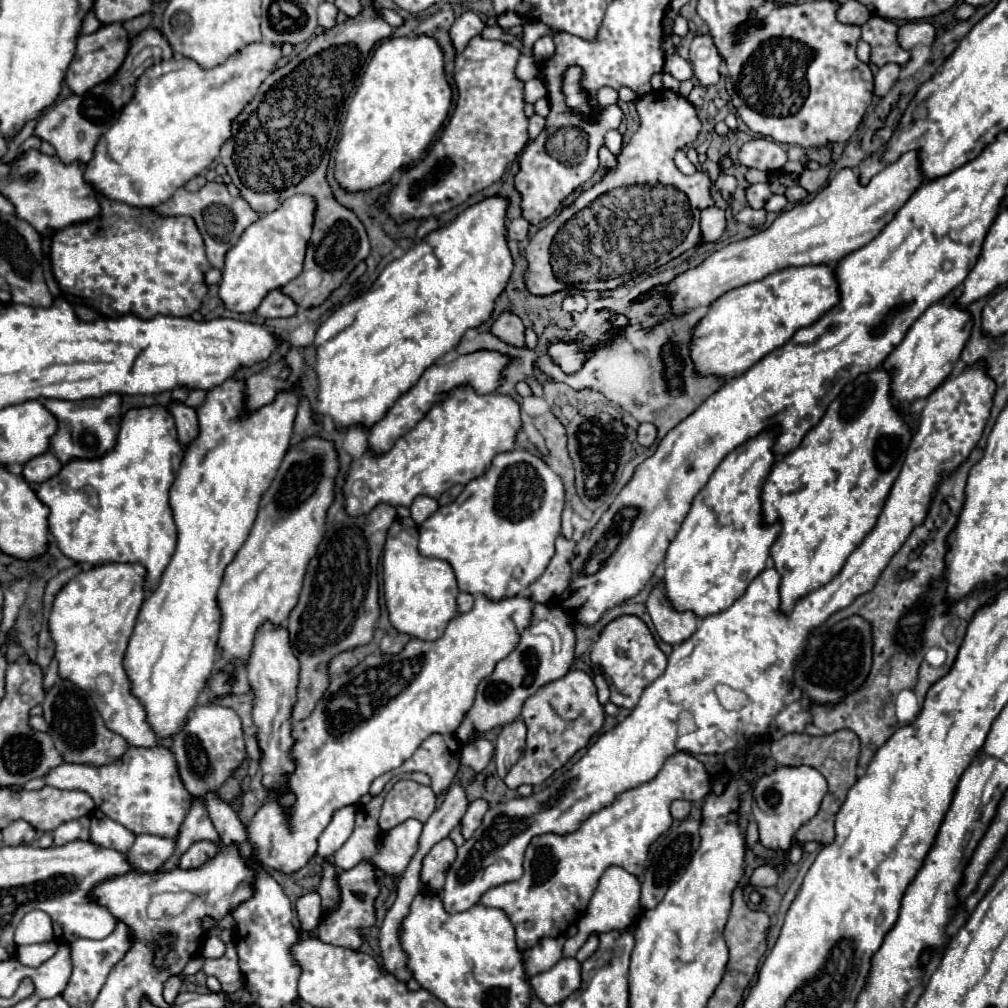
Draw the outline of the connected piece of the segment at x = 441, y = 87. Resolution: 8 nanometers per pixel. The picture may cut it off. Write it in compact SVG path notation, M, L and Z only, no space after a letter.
M431 37L385 39L358 80L335 155L335 179L351 193L375 189L389 181L397 169L417 161L441 129L451 107L443 53Z

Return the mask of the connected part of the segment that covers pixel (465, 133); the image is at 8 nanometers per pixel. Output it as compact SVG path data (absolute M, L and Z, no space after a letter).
M473 37L463 53L455 57L453 79L457 85L457 111L453 111L443 135L433 143L431 151L423 161L411 165L403 171L395 189L389 191L391 205L385 205L387 213L397 221L403 223L407 219L427 219L431 215L445 213L461 203L465 203L471 195L487 189L489 185L497 183L505 173L507 165L523 151L527 145L527 117L523 113L523 83L515 77L515 65L521 51L503 41L487 41L483 37Z

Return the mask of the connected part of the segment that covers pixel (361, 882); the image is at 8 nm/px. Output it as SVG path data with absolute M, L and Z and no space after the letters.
M359 863L349 871L343 871L339 875L339 889L341 889L341 903L337 907L337 911L329 913L319 929L317 929L317 937L325 943L331 945L341 945L347 949L359 949L361 947L361 935L359 929L361 927L369 927L375 923L375 909L373 909L373 901L379 895L379 883L375 881L373 875L375 867L369 863Z

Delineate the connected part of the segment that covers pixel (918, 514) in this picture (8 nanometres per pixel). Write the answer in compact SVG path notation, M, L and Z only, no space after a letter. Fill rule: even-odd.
M973 365L973 367L963 369L959 373L959 377L947 379L941 387L937 387L927 397L927 405L921 413L917 431L907 449L907 459L901 467L899 477L893 483L893 489L879 515L875 529L849 555L849 559L845 561L845 565L837 577L833 577L827 585L823 585L823 587L811 591L809 595L805 595L803 599L799 599L793 613L785 615L779 609L781 577L775 569L765 569L761 575L757 575L751 581L747 591L729 609L701 619L699 629L687 641L673 647L665 673L661 677L657 677L643 691L643 695L641 695L637 707L631 711L631 715L625 721L621 721L615 729L603 733L597 739L597 743L593 743L589 747L589 751L583 759L579 759L569 769L557 771L555 773L557 777L551 781L551 785L533 793L531 797L521 797L521 799L511 799L505 803L491 805L483 817L481 827L475 831L475 835L469 841L465 841L459 847L457 859L449 867L449 873L447 873L443 891L441 891L441 899L443 899L447 913L465 911L465 909L473 907L475 903L479 903L481 895L487 889L517 881L523 875L523 855L525 855L525 847L529 845L531 837L541 835L541 833L565 835L565 833L575 831L581 821L585 821L591 813L609 805L615 799L615 795L619 795L621 791L627 791L631 787L651 781L663 767L665 759L671 757L673 753L677 753L677 751L685 751L691 755L727 753L745 743L751 743L757 735L767 731L773 717L783 709L785 695L789 693L789 681L793 677L793 665L795 665L795 659L805 649L809 631L819 627L821 623L825 623L825 619L829 615L833 615L835 611L849 607L859 595L873 589L875 581L879 579L879 575L883 573L883 569L887 567L891 557L901 549L901 545L905 543L909 533L917 525L921 525L921 521L925 519L929 503L931 503L931 495L941 481L941 473L951 471L959 463L963 463L969 457L971 449L981 439L985 421L989 417L993 393L995 393L995 383L991 381L991 377L987 377L983 365ZM719 683L745 693L745 703L737 709L723 707L719 703L719 697L715 695L715 685L719 685Z

